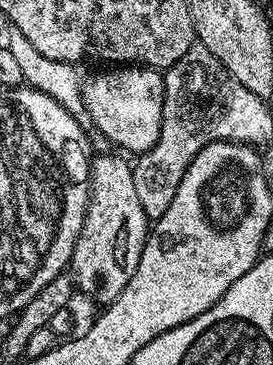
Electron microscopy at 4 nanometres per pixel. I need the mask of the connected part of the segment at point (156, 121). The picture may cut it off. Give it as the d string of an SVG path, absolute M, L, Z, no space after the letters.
M121 64L116 68L102 70L105 71L94 78L86 77L81 87L86 112L93 121L93 130L101 133L107 141L138 156L151 149L159 140L164 102L162 71L136 64Z

